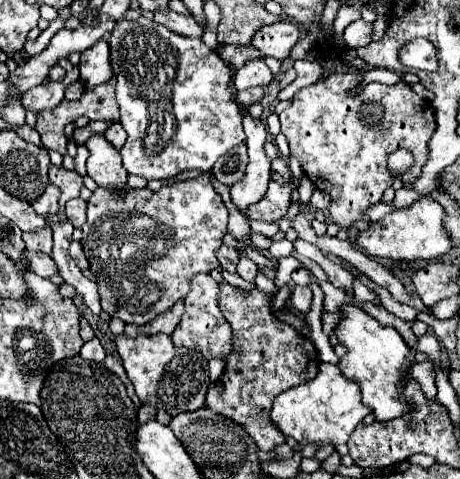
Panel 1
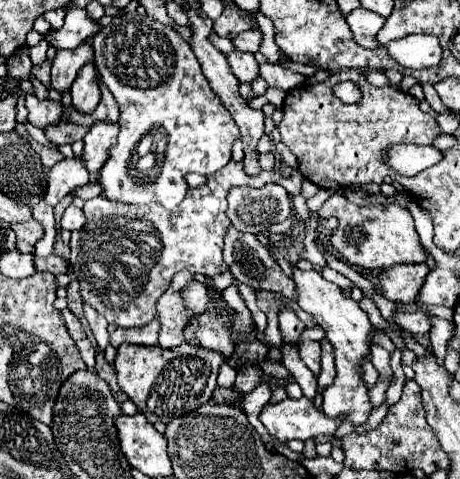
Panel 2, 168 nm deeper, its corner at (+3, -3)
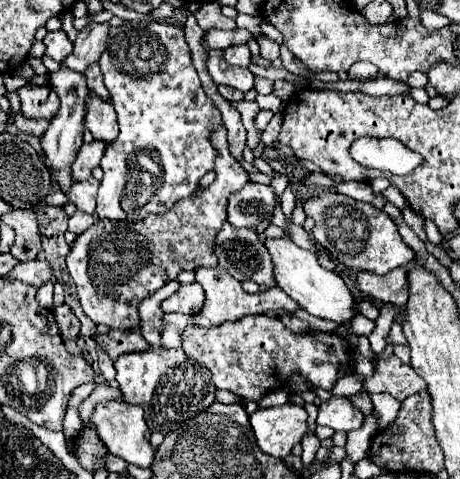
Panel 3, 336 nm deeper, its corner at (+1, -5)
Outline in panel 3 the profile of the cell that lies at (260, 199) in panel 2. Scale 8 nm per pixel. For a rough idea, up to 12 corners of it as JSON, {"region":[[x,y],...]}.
{"region":[[246,184],[228,196],[228,222],[254,228],[274,212],[268,184]]}

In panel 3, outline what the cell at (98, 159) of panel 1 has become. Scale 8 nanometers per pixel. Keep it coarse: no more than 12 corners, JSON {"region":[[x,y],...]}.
{"region":[[90,92],[86,128],[94,138],[118,136],[114,104]]}

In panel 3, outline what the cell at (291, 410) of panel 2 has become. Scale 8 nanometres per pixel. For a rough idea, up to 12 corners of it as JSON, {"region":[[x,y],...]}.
{"region":[[298,404],[256,410],[250,426],[256,444],[286,458],[308,432]]}

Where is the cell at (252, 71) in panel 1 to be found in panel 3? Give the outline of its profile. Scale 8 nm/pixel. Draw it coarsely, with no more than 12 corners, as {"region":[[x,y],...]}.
{"region":[[234,44],[224,50],[224,60],[246,68],[250,50],[246,44]]}

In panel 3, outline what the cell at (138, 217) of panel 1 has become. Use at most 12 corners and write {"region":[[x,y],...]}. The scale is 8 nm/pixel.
{"region":[[226,128],[216,180],[166,214],[102,220],[66,264],[84,312],[138,328],[180,270],[216,266],[228,194],[248,182]]}

